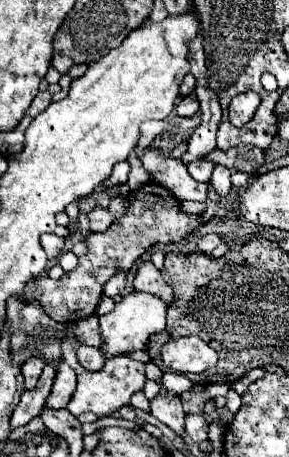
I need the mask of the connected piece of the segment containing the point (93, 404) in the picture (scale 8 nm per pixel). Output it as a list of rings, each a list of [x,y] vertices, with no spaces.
[[[119,354],[119,358],[109,358],[109,362],[105,362],[103,370],[99,370],[99,372],[89,372],[79,364],[75,364],[73,368],[77,370],[77,390],[67,404],[67,410],[73,416],[79,416],[83,412],[93,412],[99,418],[107,416],[111,412],[119,410],[121,406],[129,404],[131,394],[139,392],[147,380],[145,378],[145,364],[135,362],[133,358],[123,356],[123,354]]]

